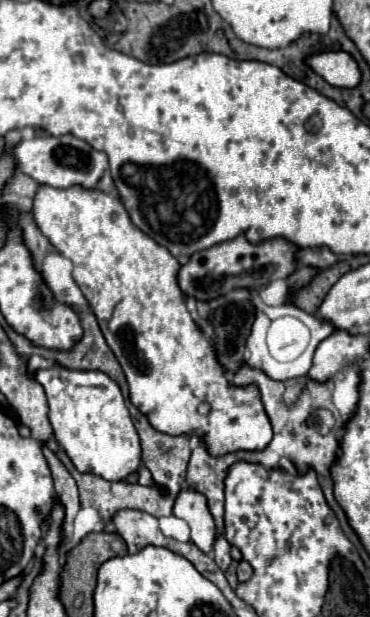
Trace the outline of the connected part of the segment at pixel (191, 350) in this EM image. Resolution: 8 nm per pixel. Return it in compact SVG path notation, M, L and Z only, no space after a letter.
M42 184L34 196L32 214L36 226L50 240L50 244L74 264L72 278L88 298L102 334L126 374L130 402L158 432L172 436L184 432L198 434L204 438L208 452L214 456L234 450L260 450L272 440L272 426L256 386L236 388L228 384L222 366L216 362L212 344L204 340L196 322L188 314L184 296L176 282L180 262L164 246L156 244L132 224L116 194L84 188L80 184L66 190Z

